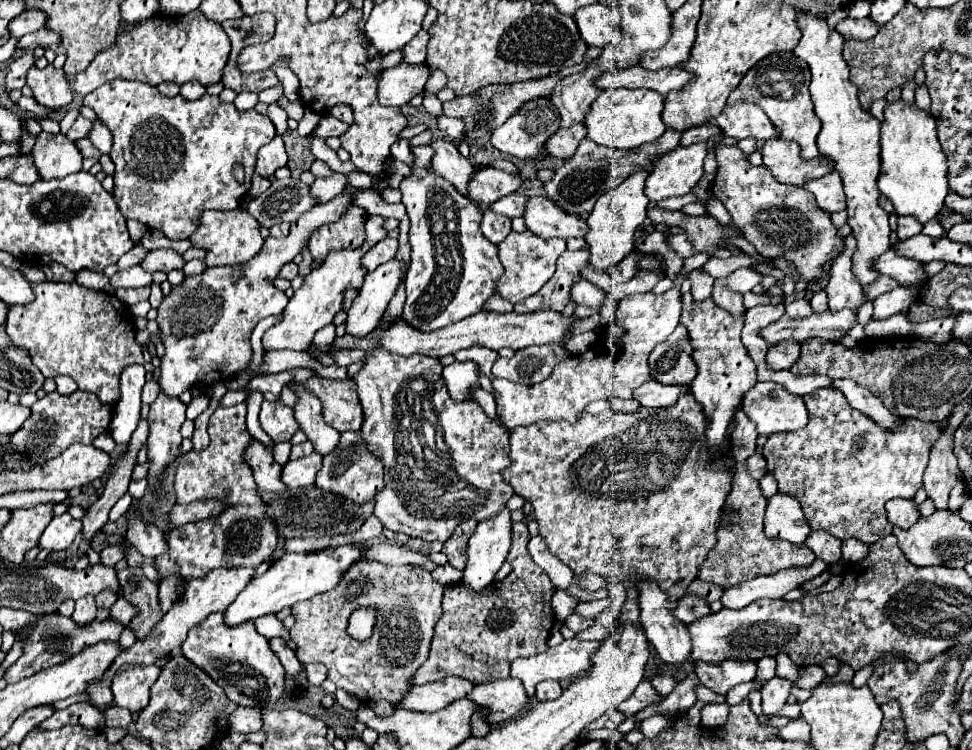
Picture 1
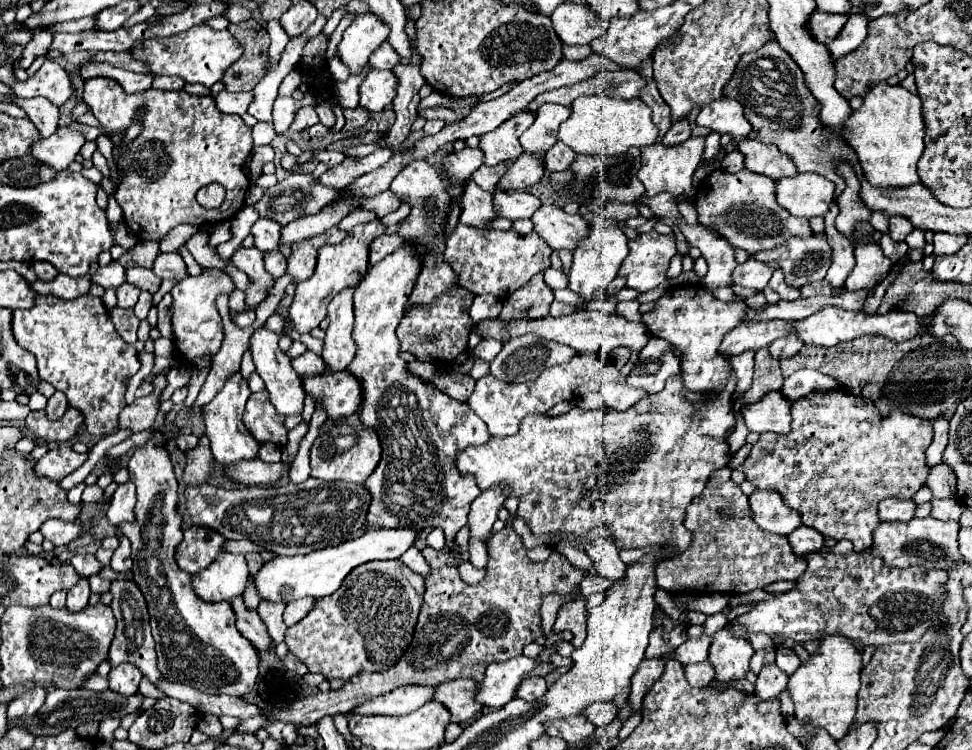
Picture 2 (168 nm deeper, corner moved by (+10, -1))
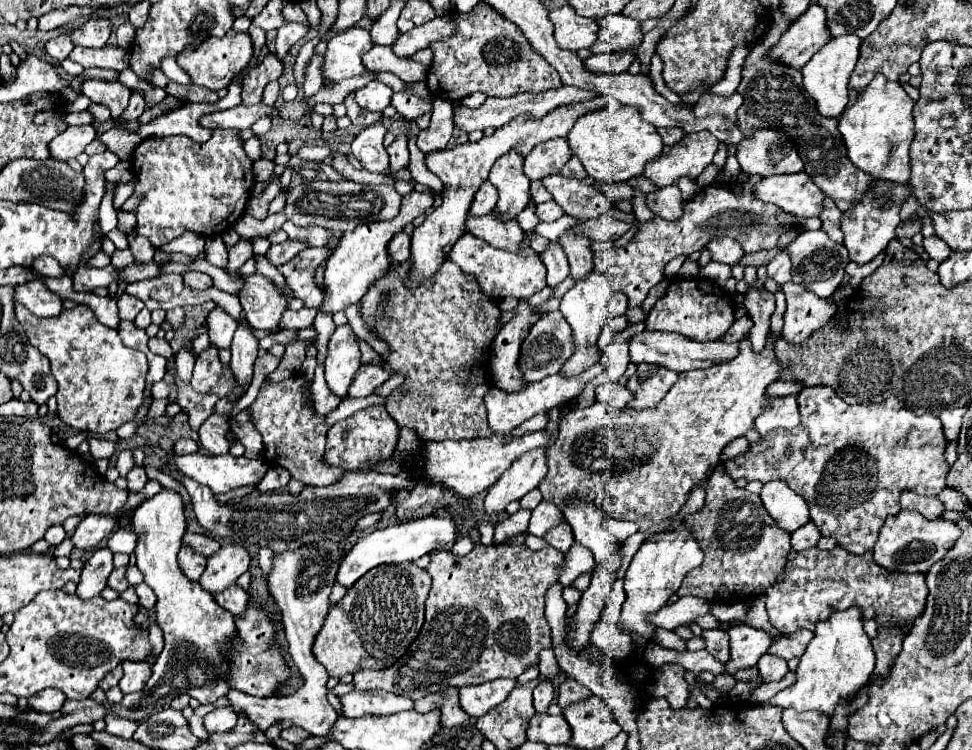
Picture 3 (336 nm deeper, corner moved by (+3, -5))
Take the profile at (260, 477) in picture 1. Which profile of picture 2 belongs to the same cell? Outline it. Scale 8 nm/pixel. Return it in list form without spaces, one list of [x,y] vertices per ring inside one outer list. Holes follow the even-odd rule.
[[[236,372],[226,380],[224,388],[216,394],[216,398],[202,408],[202,418],[206,424],[206,434],[212,444],[212,454],[216,458],[216,462],[220,462],[224,466],[230,466],[236,462],[250,462],[252,458],[258,456],[260,442],[256,442],[256,438],[252,438],[250,430],[242,424],[244,406],[246,406],[246,400],[250,398],[250,394],[252,392],[250,392],[248,384],[242,380],[240,372]]]

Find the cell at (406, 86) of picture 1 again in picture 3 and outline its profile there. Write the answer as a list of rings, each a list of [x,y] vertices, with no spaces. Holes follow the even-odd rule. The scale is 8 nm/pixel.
[[[373,80],[355,92],[355,102],[369,112],[383,112],[383,108],[391,104],[391,94],[393,90],[389,86]]]

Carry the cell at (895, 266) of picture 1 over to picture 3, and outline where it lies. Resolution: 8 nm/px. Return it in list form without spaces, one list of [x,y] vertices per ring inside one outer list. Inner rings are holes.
[[[875,180],[875,186],[871,186],[871,190],[867,190],[867,192],[863,192],[863,198],[855,206],[851,206],[851,210],[845,210],[841,214],[841,230],[845,234],[843,244],[849,250],[849,258],[853,262],[857,262],[857,264],[871,262],[895,238],[895,228],[901,222],[899,206],[903,206],[903,198],[907,198],[907,194],[911,194],[909,184],[899,186],[897,182]]]

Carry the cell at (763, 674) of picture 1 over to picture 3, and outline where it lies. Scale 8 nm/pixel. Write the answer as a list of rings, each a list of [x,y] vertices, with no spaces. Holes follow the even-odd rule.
[[[797,630],[795,634],[783,634],[781,638],[777,638],[771,648],[769,654],[773,656],[781,656],[785,660],[791,660],[795,656],[803,656],[807,644],[811,642],[813,632],[811,630]]]

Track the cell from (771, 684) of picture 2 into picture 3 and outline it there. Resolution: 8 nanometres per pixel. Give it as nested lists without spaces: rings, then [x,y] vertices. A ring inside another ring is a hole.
[[[763,654],[763,658],[759,658],[757,662],[757,668],[759,668],[759,674],[765,678],[765,682],[777,682],[789,672],[787,660],[775,658],[771,654]]]

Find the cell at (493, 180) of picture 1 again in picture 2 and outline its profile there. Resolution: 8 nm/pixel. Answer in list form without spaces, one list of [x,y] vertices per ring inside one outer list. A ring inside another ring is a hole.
[[[522,154],[514,166],[510,168],[510,172],[506,172],[498,184],[496,190],[502,192],[514,192],[514,190],[524,190],[532,184],[536,184],[544,174],[544,160],[530,156],[530,154]]]

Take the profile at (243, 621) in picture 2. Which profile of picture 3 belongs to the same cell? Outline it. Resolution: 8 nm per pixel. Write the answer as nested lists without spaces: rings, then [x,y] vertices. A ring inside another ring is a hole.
[[[229,586],[227,590],[215,594],[215,600],[219,602],[219,606],[229,610],[233,616],[241,616],[245,612],[245,608],[247,608],[249,596],[239,586]]]

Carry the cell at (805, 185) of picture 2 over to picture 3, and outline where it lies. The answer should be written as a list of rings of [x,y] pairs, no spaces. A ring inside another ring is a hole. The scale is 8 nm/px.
[[[781,174],[761,178],[753,186],[755,198],[779,206],[793,216],[819,216],[823,210],[825,194],[815,186],[815,182],[805,174]]]

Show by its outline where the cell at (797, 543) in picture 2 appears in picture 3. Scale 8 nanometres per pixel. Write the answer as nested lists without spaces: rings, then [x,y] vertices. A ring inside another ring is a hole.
[[[807,522],[805,526],[801,526],[799,530],[795,530],[795,532],[791,534],[791,548],[793,548],[793,550],[813,548],[819,538],[821,538],[819,530],[817,530],[811,522]]]

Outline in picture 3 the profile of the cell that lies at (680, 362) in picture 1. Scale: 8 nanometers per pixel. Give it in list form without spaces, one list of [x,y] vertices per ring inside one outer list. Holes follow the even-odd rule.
[[[639,364],[637,372],[627,380],[627,390],[633,392],[633,400],[627,408],[649,408],[663,400],[669,388],[677,382],[677,372],[663,366]]]

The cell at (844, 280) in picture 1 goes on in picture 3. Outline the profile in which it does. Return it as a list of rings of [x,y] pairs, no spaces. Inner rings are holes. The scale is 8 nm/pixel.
[[[825,198],[825,204],[823,204],[823,212],[819,214],[821,218],[821,228],[829,234],[831,240],[835,242],[843,242],[843,232],[839,230],[839,224],[841,224],[841,210],[835,206],[835,202],[831,202],[831,198]]]

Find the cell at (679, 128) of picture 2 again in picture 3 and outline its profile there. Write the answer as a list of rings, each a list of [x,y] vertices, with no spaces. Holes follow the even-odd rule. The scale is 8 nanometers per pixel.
[[[659,128],[657,132],[661,134],[661,138],[663,138],[665,144],[677,144],[685,136],[685,132],[681,128]]]

